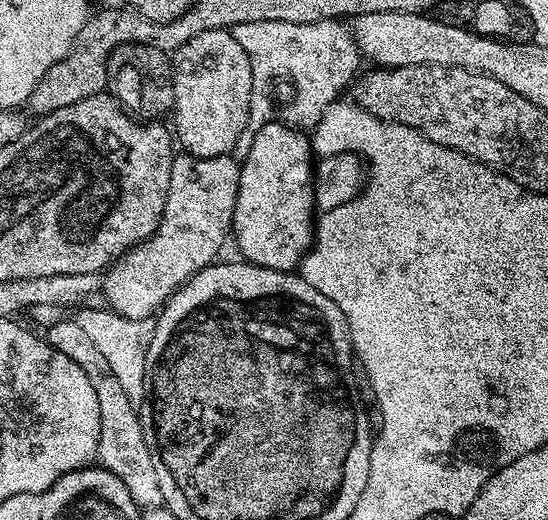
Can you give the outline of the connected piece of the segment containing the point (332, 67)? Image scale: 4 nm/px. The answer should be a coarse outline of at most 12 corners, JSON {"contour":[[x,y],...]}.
{"contour":[[247,21],[250,132],[274,118],[312,129],[363,56],[344,22]]}

